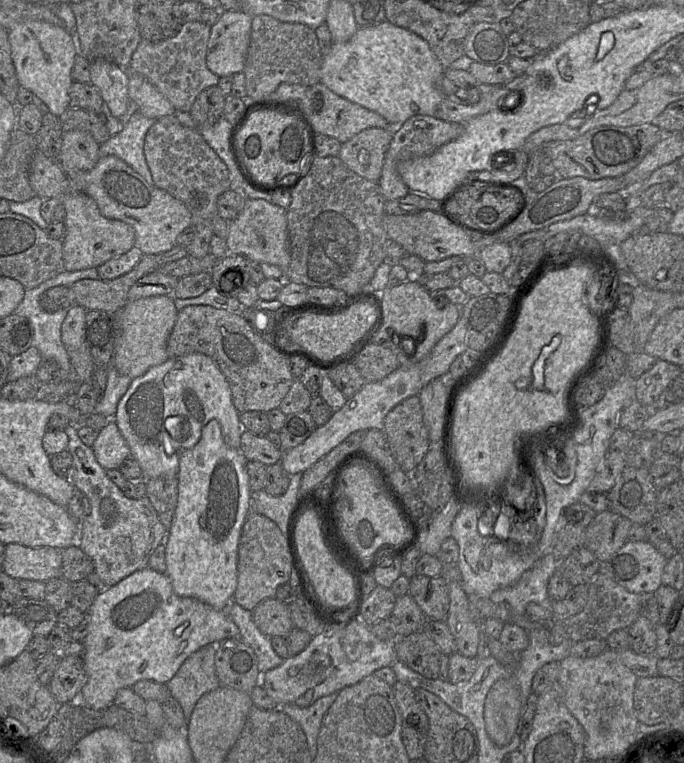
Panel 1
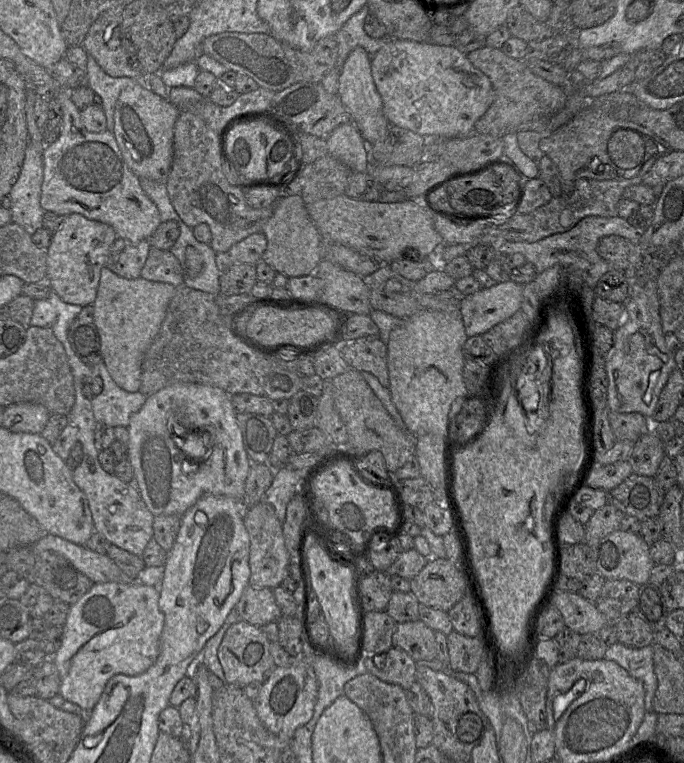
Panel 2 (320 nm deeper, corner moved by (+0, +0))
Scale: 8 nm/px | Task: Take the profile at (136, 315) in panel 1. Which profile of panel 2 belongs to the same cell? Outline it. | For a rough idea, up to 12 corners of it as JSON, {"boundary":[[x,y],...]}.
{"boundary":[[108,267],[94,303],[103,363],[139,391],[177,291]]}

